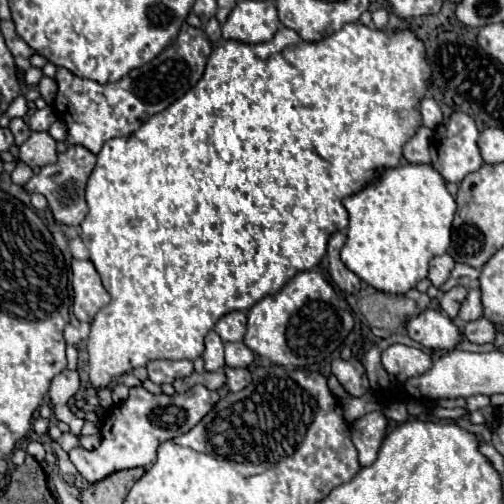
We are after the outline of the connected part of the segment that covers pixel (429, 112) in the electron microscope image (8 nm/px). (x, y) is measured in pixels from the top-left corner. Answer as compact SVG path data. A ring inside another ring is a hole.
M426 96L422 98L422 104L420 104L420 112L422 112L422 124L430 130L434 130L436 126L442 124L442 112L438 108L438 104L434 102L432 96Z

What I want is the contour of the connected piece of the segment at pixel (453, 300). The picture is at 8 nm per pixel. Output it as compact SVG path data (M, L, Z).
M456 286L456 288L448 290L448 292L444 292L440 296L440 306L442 306L444 314L448 314L450 318L456 318L458 310L460 310L460 304L464 302L466 294L468 294L468 290L462 288L462 286Z

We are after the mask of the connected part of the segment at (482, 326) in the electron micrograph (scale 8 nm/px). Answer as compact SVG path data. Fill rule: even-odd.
M478 318L478 320L466 324L464 336L474 344L486 344L486 342L494 342L496 328L486 318Z

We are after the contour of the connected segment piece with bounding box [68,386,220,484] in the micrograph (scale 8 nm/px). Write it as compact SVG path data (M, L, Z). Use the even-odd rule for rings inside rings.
M140 386L130 388L130 396L122 404L114 406L104 418L100 448L84 450L82 446L78 446L68 452L70 460L84 476L84 480L90 484L110 476L116 470L126 470L136 466L148 470L156 462L156 448L162 442L192 430L214 408L218 398L220 398L218 392L212 392L204 386L194 386L192 390L174 396L150 394Z

